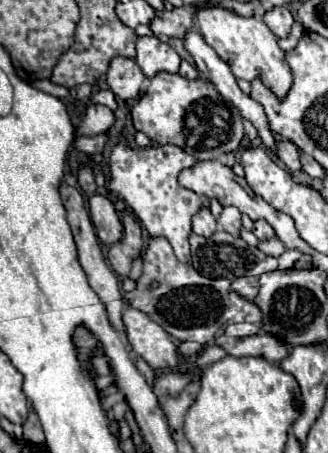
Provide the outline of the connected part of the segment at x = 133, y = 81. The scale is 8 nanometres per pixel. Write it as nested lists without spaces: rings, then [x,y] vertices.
[[[122,56],[112,58],[108,72],[106,72],[106,84],[122,100],[136,98],[140,94],[144,78],[146,76],[140,70],[140,66],[134,60],[122,58]]]

